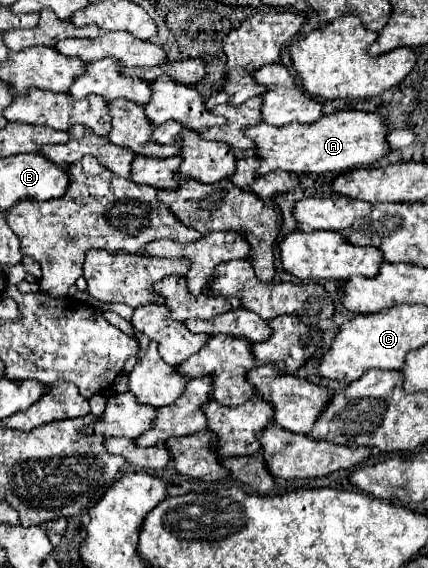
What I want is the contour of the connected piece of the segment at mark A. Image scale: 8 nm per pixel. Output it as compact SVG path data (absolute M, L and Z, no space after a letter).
M343 110L319 118L311 124L291 122L287 126L275 128L271 124L259 122L245 130L247 138L255 142L259 168L257 176L273 170L285 170L295 174L325 174L325 172L347 172L353 168L369 166L381 160L389 152L385 118L379 114Z

